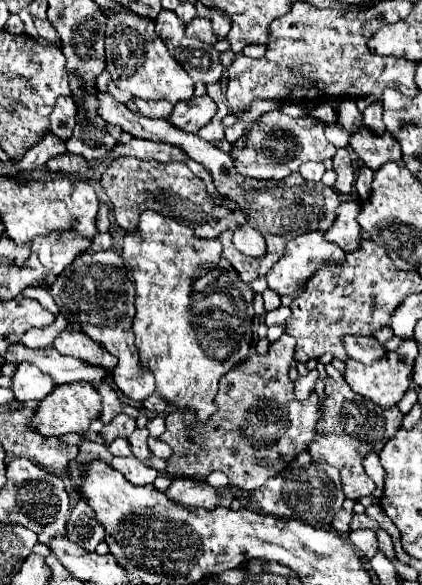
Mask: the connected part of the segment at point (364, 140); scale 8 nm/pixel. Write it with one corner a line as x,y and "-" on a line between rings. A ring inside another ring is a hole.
360,130
350,138
350,148
358,154
358,158
370,168
370,170
380,170
386,162
402,162
402,152
398,142
386,132
382,136
372,134
370,130

